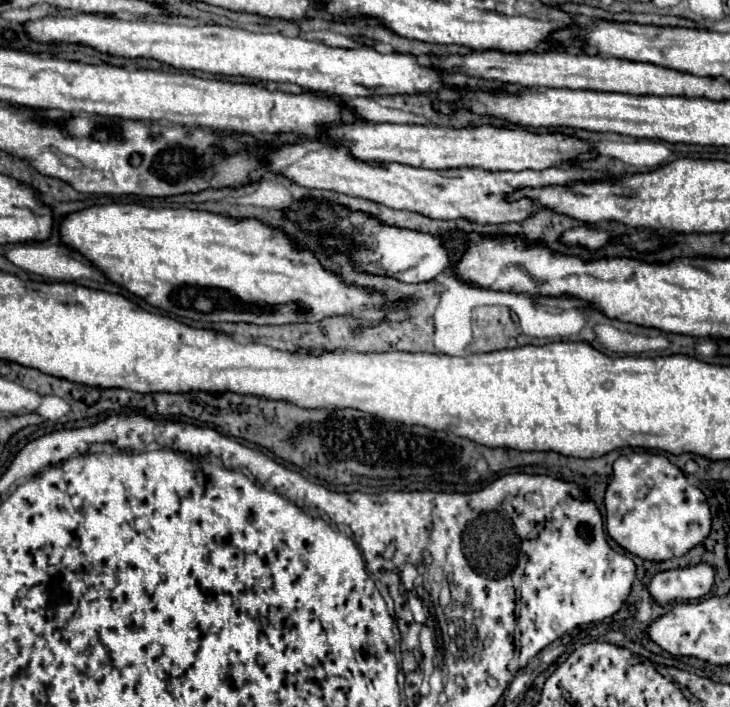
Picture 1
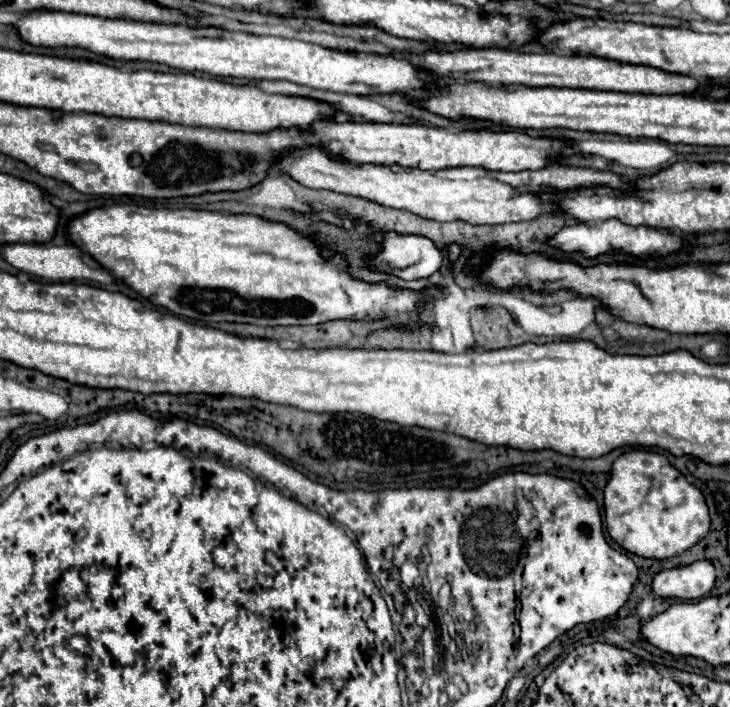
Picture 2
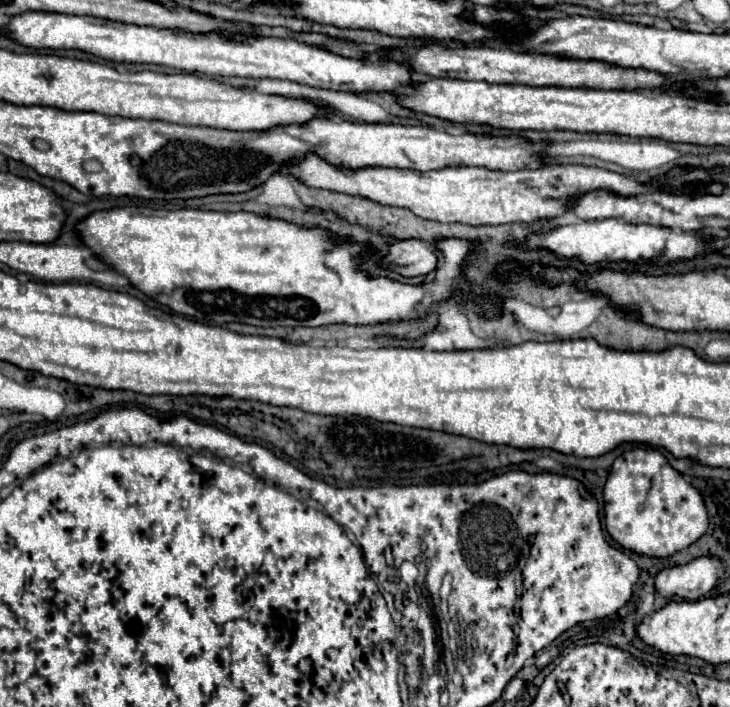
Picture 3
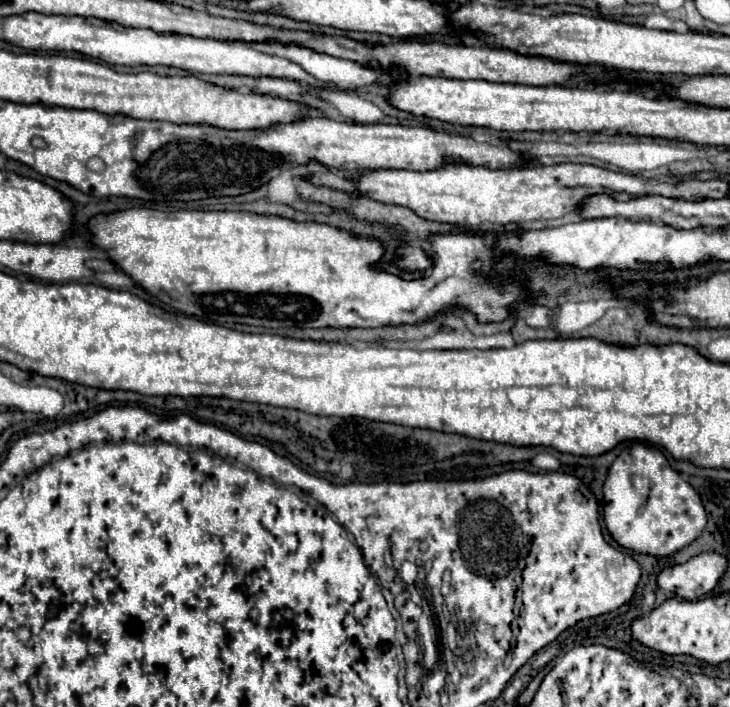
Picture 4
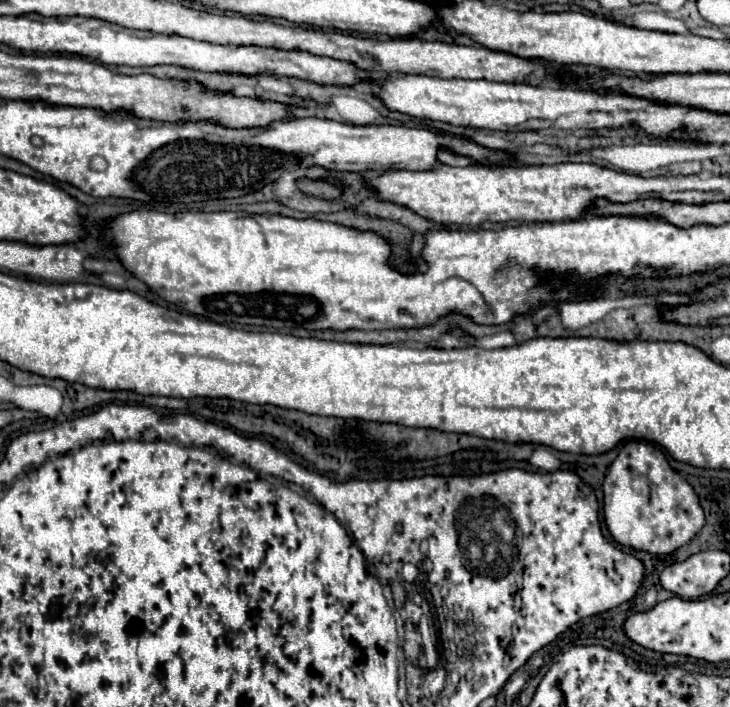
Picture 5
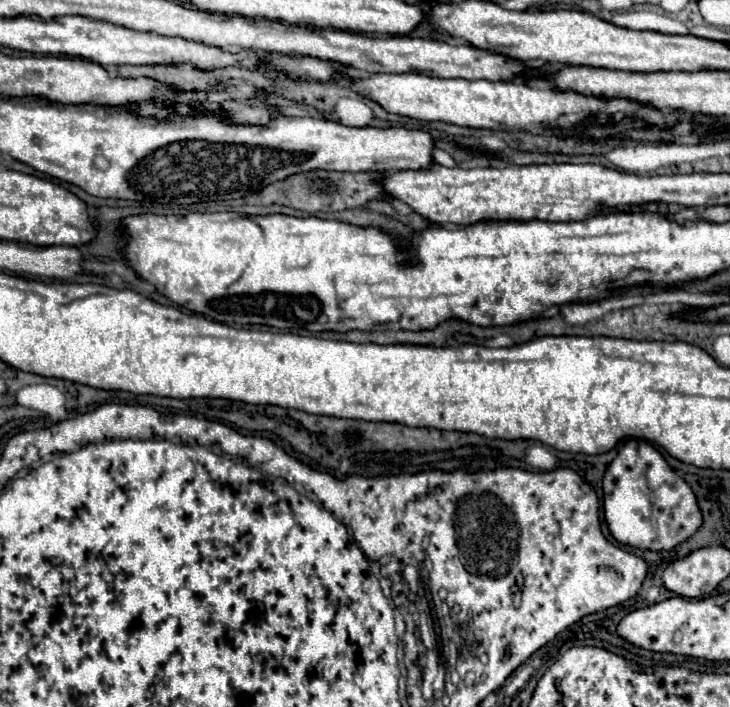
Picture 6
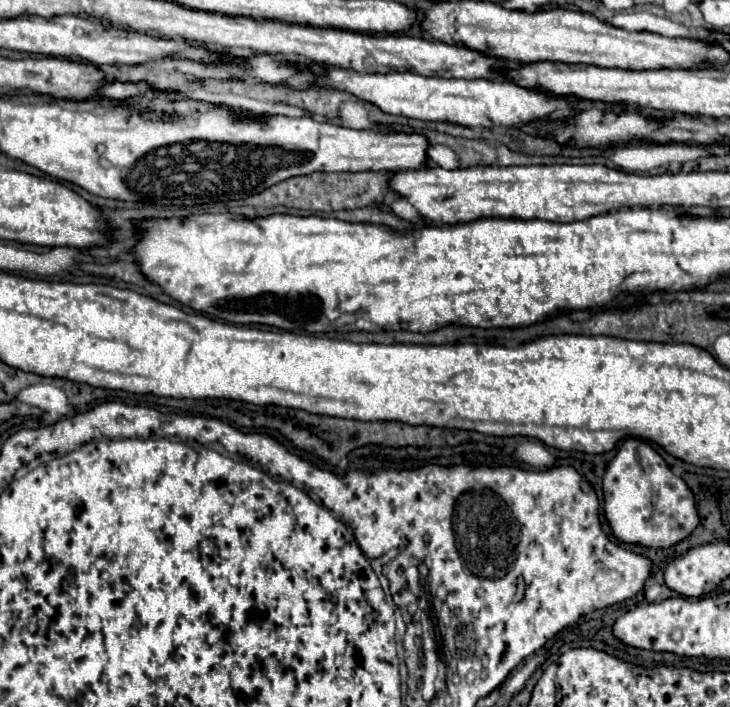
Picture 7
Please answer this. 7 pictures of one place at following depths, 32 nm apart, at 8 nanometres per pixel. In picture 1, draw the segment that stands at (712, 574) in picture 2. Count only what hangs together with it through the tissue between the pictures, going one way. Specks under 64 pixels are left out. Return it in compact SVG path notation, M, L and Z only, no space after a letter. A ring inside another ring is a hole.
M698 564L682 570L658 572L648 584L648 592L658 606L668 606L670 602L698 600L710 592L712 584L714 570L708 564Z

